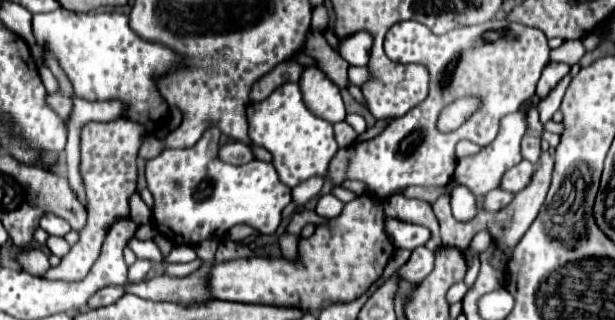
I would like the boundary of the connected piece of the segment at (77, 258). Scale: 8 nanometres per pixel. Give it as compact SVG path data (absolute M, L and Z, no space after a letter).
M114 120L114 122L88 122L82 126L82 134L80 134L80 174L82 174L82 182L84 182L84 190L86 190L86 210L88 210L88 220L86 226L82 230L78 230L80 240L70 248L70 252L62 258L62 262L56 268L50 268L44 276L46 278L54 278L54 280L82 280L90 268L94 266L94 262L100 256L100 248L102 242L110 230L112 224L130 218L130 196L136 192L136 156L138 156L138 148L144 140L144 128L140 124L134 122L122 122L122 120Z

